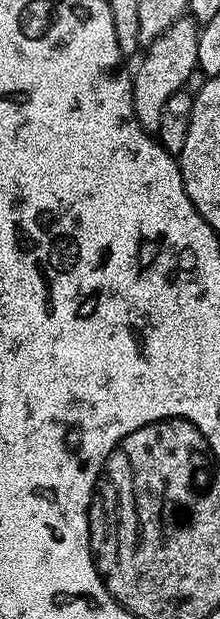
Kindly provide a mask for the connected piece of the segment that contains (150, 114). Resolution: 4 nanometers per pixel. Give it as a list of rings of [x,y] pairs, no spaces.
[[[185,16],[179,18],[170,28],[166,28],[166,32],[162,32],[162,36],[147,43],[148,55],[141,60],[136,74],[131,75],[134,112],[144,130],[156,131],[162,120],[162,108],[166,108],[166,100],[170,100],[170,96],[174,96],[174,92],[185,89],[190,72],[198,69],[196,61],[198,60],[200,32],[201,27],[196,19]]]

